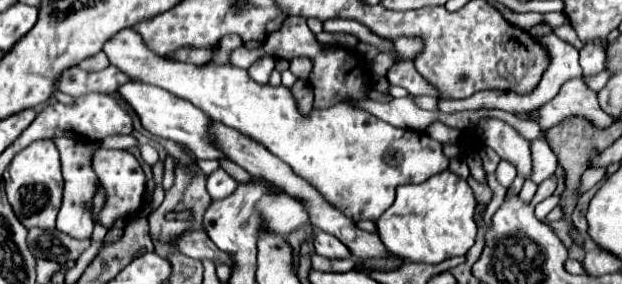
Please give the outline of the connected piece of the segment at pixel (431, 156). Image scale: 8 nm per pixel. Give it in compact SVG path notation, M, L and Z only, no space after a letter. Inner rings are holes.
M126 28L108 40L104 54L110 58L110 64L134 82L152 84L178 98L186 98L212 120L236 128L264 144L300 178L314 184L314 188L326 196L328 204L334 204L334 208L354 222L376 222L394 204L396 186L414 182L414 178L418 178L420 184L426 178L448 170L450 164L442 154L442 144L432 140L426 132L394 128L370 112L350 108L348 104L314 110L310 118L304 118L286 86L272 90L270 84L250 80L246 70L232 64L194 66L170 62L146 48L142 36L132 28Z

